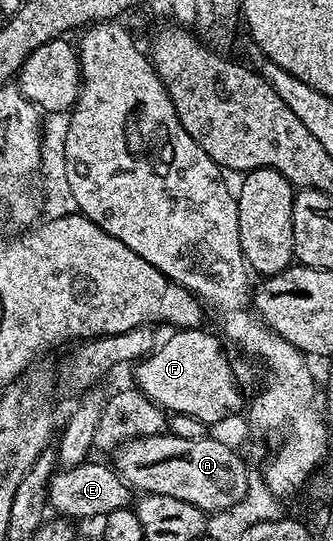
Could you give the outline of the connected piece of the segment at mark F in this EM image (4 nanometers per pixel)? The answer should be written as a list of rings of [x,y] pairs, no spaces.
[[[179,329],[167,340],[160,342],[150,355],[138,360],[135,367],[134,386],[145,393],[158,407],[168,413],[197,417],[197,421],[214,425],[227,419],[239,406],[242,408],[243,395],[239,392],[239,383],[235,380],[235,371],[223,352],[225,343],[218,334],[210,335],[207,329]]]

